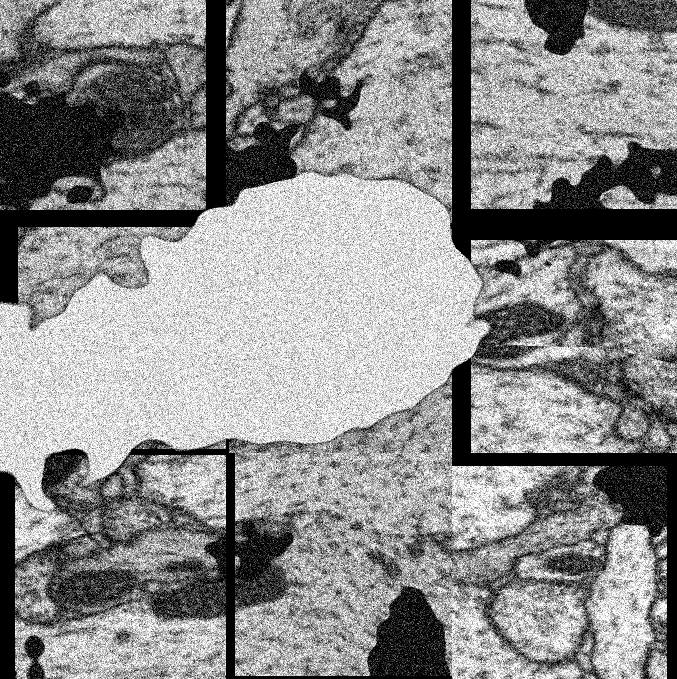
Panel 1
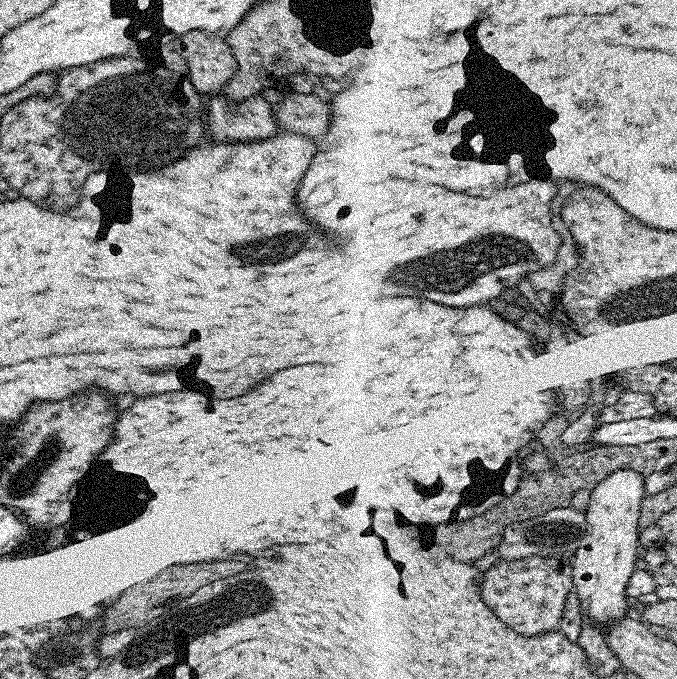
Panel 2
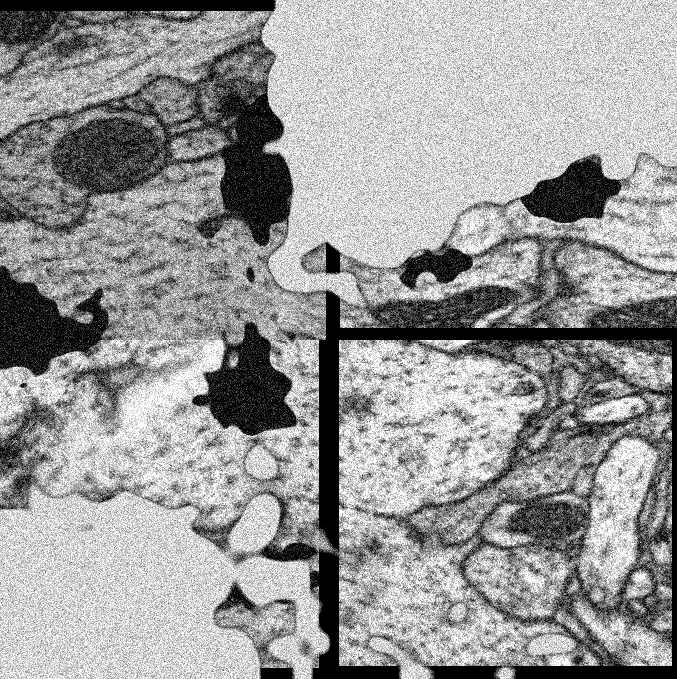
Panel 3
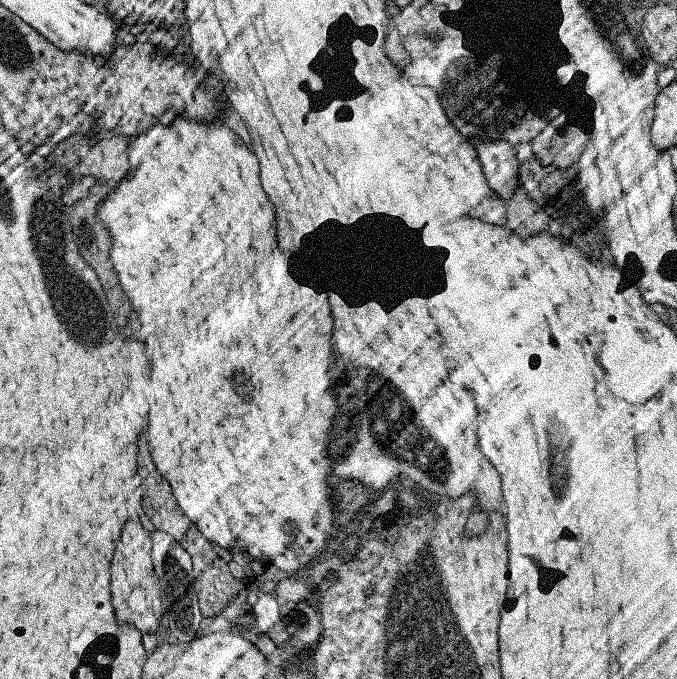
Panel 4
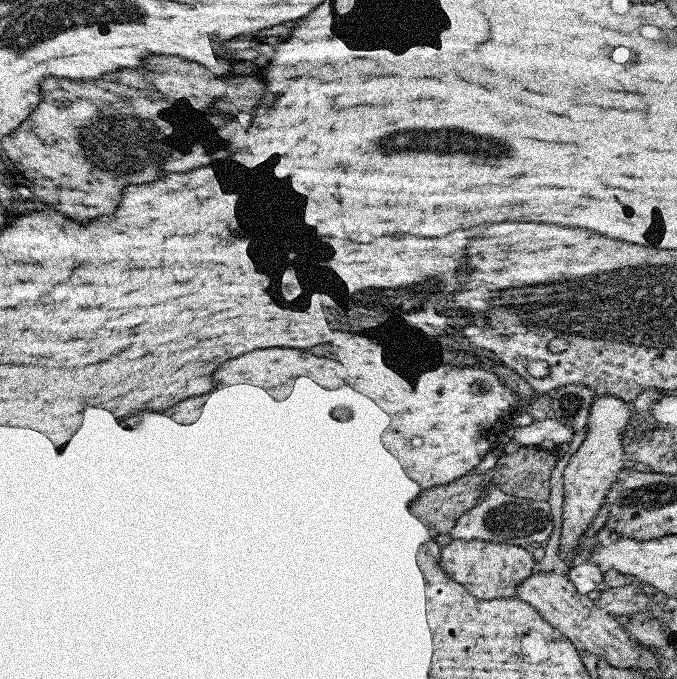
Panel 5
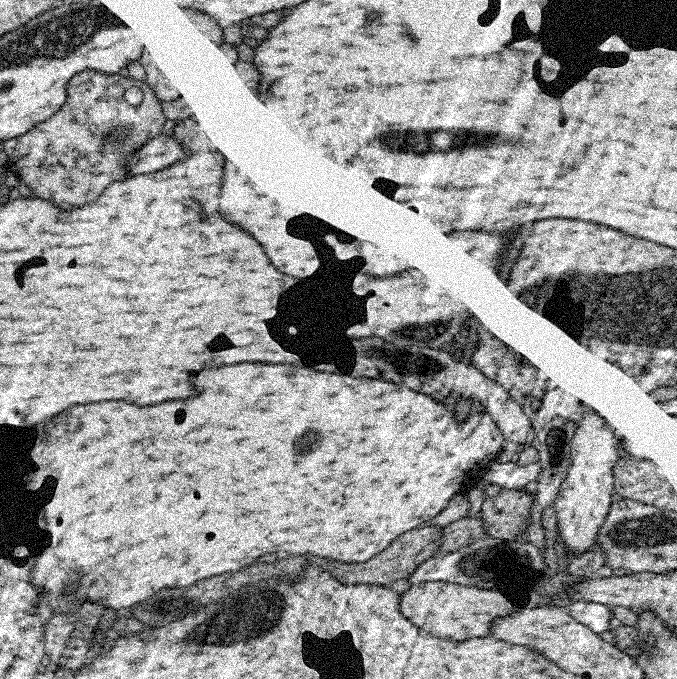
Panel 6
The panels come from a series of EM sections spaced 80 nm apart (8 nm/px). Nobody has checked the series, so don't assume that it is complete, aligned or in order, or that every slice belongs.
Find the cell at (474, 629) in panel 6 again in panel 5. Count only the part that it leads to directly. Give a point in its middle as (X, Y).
(488, 571)

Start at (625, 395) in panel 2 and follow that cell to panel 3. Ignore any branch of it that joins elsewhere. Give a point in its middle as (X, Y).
(611, 388)

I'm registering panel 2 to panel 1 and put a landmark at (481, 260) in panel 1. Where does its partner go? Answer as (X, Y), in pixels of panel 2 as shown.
(467, 183)

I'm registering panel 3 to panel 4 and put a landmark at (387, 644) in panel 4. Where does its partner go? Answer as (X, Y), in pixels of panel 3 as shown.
(633, 347)

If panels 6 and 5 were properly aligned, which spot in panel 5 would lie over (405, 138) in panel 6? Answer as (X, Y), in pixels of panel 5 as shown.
(375, 142)

